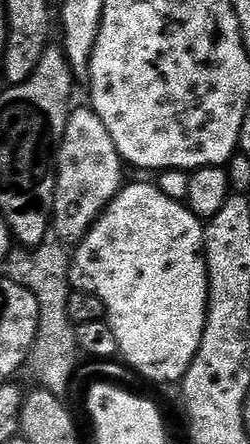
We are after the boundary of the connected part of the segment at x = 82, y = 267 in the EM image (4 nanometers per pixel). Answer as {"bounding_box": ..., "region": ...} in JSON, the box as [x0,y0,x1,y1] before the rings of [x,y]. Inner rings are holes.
{"bounding_box":[69,182,209,383],"region":[[[152,182],[133,183],[122,186],[117,196],[105,207],[105,211],[89,226],[89,232],[72,248],[69,261],[69,286],[74,292],[86,291],[94,295],[105,306],[104,318],[109,324],[111,333],[115,333],[115,341],[120,358],[126,359],[139,374],[153,383],[177,383],[185,378],[187,369],[191,369],[191,361],[195,361],[195,353],[199,353],[199,345],[203,341],[205,318],[209,312],[209,274],[205,268],[205,228],[184,202],[167,197]]]}

